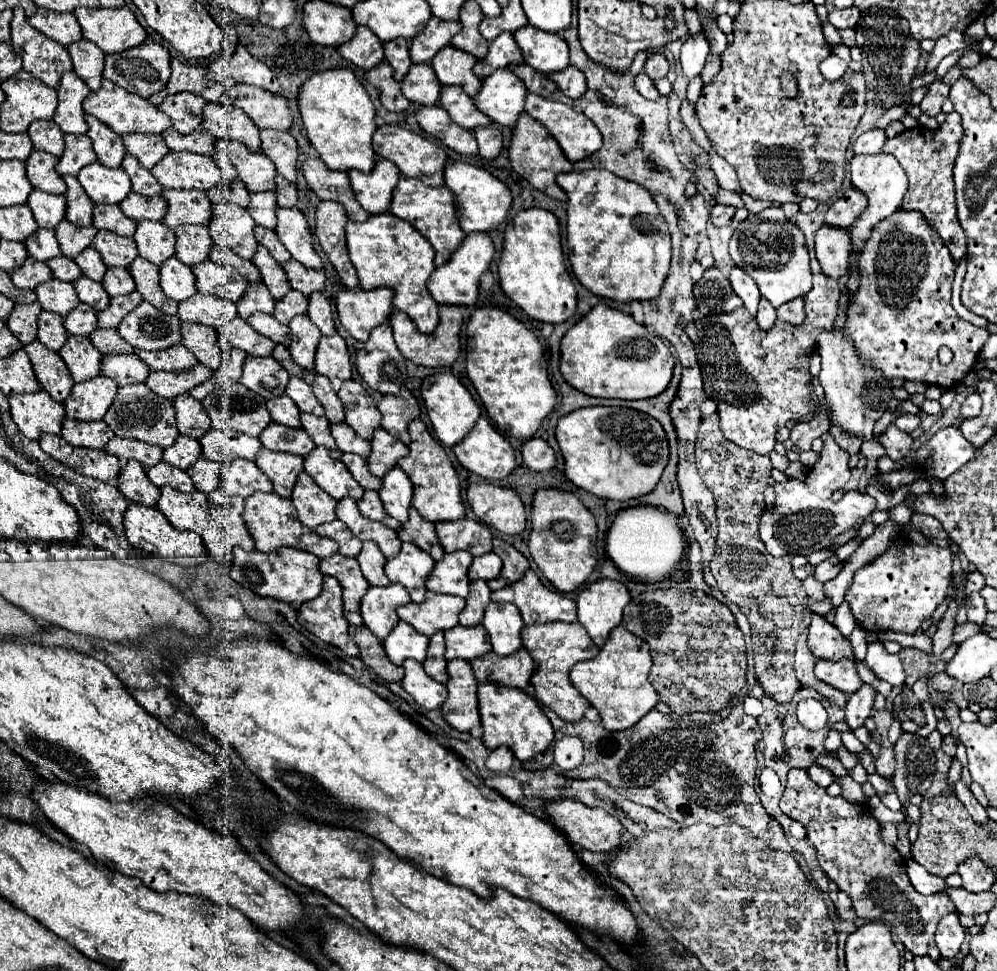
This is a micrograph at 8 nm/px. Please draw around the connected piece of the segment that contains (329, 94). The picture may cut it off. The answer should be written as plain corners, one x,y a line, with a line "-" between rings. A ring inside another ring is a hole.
329,69
311,75
311,79
307,79
299,87
297,101
307,139
329,169
357,169
363,173
369,173
373,169
375,151
371,147
371,139
377,129
375,109
367,91
351,69

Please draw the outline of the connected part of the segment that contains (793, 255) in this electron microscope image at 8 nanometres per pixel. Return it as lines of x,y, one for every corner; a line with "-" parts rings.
745,219
737,225
731,243
729,243
731,259
739,269
755,279
763,297
771,301
775,309
779,305
807,295
811,289
811,269
809,269
809,253
805,247
805,237
801,229
793,223
785,221
757,221

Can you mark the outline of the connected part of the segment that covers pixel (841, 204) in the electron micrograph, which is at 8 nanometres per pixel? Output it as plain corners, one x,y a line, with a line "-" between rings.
849,189
829,207
825,213
825,225
845,229
849,223
853,223
853,219
857,219
857,211
861,211
861,207
865,207
865,195
861,195
861,191

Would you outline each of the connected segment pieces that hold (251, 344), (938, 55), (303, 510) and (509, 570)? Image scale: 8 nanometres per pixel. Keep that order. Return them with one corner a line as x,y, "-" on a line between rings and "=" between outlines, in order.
235,317
231,323
217,329
217,335
221,339
225,339
231,347
243,349
247,355
271,355
271,351
275,347
275,343
271,339
253,331
249,327
249,323
241,317
=
951,31
949,35
941,37
941,39
935,43
935,49
933,49
933,53
929,55
927,65
925,65
925,73
931,73
945,55
949,55
949,53
953,53
953,51
957,51
957,49
971,47
973,43
979,43
979,41
981,41
981,39
967,37
967,35
961,33
961,31
=
305,471
297,477
291,499
299,521
311,529
335,519
337,501
321,487
317,487
317,483
313,483
313,479
=
499,537
493,539
493,553
497,553
501,557
503,569
495,579
487,581
491,591
497,591
509,583
515,583
529,569
529,561
513,545
509,545
507,541
503,541

